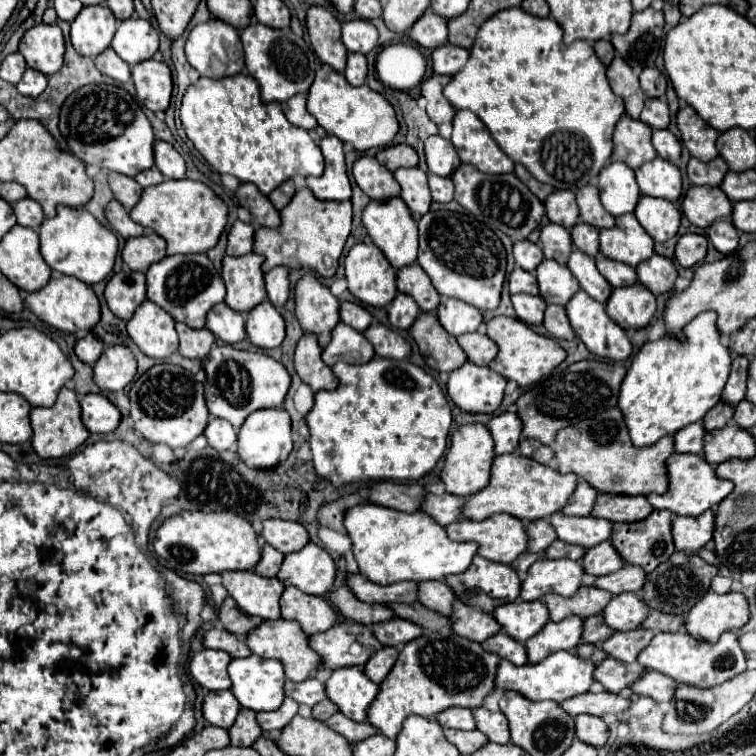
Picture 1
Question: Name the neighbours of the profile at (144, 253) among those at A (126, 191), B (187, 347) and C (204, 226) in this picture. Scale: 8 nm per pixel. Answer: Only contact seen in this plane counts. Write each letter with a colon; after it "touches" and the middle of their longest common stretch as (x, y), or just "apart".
A: apart
B: apart
C: touches (161, 238)

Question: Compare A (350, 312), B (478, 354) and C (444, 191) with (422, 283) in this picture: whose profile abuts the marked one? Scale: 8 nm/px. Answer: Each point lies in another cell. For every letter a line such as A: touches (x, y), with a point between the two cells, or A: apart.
A: apart
B: apart
C: apart

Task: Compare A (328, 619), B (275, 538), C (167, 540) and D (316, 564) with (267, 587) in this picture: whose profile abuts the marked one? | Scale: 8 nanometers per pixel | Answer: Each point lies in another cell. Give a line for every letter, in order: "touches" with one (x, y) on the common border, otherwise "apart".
A: touches (279, 602)
B: apart
C: touches (237, 569)
D: touches (280, 581)

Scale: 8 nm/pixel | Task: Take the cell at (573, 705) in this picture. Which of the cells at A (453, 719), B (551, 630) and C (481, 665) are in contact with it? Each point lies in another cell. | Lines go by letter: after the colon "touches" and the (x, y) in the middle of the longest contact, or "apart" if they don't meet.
A: apart
B: apart
C: apart

